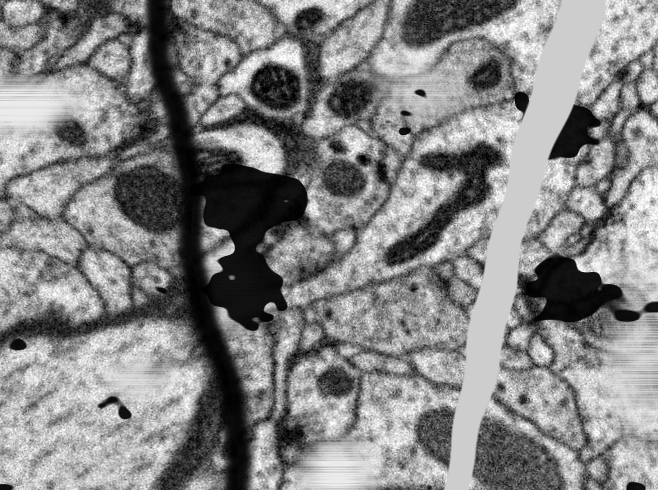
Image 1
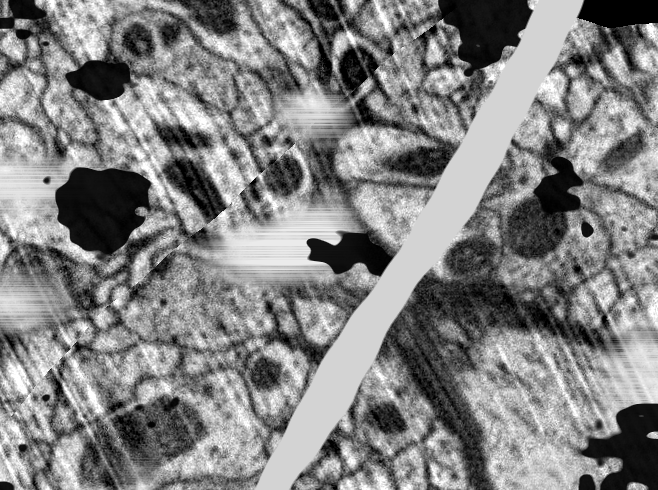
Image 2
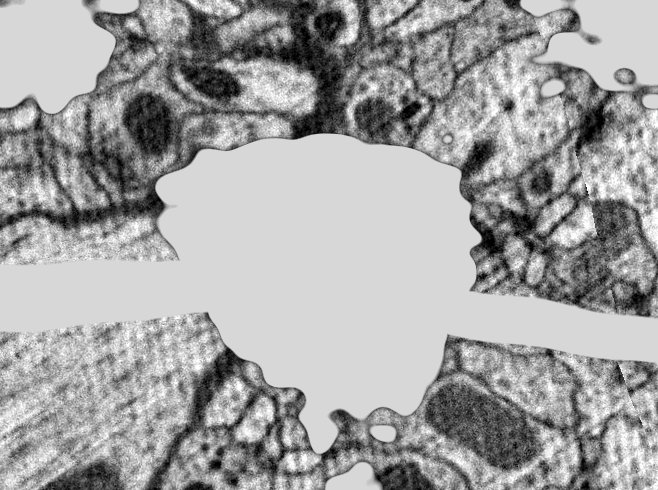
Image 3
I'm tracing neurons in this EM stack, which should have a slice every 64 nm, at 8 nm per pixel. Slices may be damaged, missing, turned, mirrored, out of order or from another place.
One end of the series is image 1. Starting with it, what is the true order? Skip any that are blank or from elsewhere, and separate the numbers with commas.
1, 2, 3

